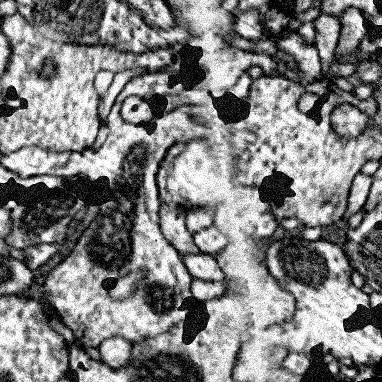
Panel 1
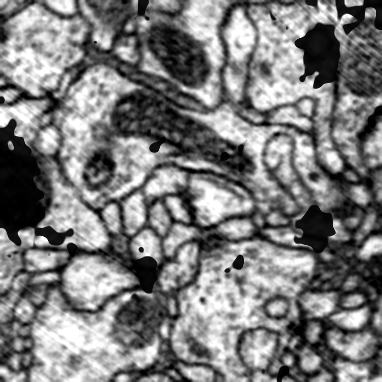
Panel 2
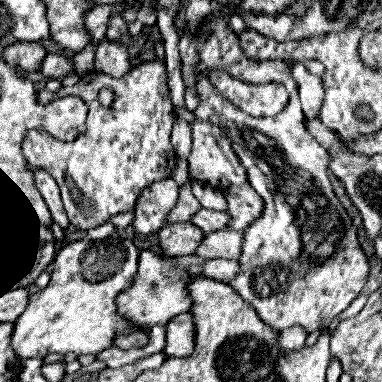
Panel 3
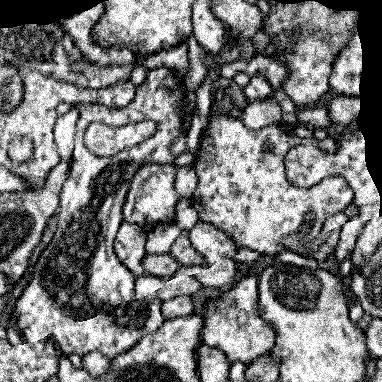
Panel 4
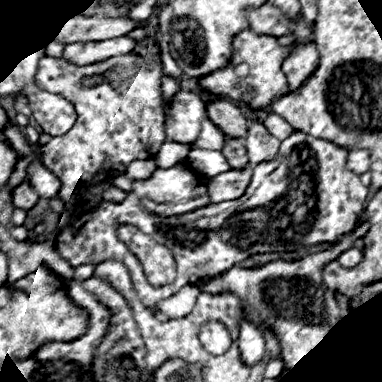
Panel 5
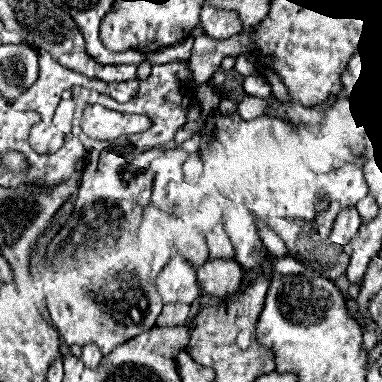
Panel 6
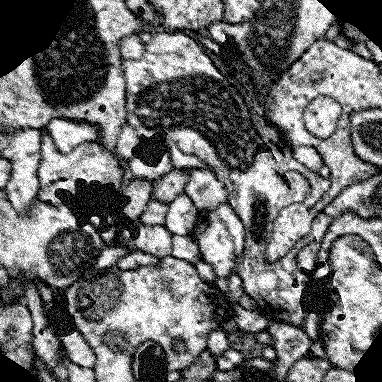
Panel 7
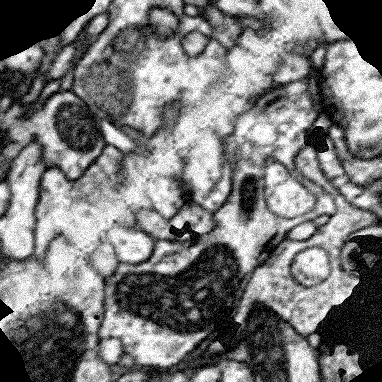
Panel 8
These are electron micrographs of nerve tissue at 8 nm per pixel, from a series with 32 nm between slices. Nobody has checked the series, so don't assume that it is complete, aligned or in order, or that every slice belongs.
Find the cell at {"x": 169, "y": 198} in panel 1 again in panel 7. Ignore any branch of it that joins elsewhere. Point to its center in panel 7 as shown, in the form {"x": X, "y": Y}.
{"x": 219, "y": 234}

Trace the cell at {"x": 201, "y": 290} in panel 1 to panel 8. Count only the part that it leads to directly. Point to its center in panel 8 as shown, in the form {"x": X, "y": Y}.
{"x": 103, "y": 262}

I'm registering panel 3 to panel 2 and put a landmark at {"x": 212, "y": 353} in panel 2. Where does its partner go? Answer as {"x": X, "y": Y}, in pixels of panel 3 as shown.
{"x": 66, "y": 173}

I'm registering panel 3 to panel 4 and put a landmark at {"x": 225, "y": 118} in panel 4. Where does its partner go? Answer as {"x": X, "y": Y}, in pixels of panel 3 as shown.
{"x": 150, "y": 67}

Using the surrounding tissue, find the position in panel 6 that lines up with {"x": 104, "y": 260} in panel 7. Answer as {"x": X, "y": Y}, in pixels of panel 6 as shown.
{"x": 286, "y": 265}

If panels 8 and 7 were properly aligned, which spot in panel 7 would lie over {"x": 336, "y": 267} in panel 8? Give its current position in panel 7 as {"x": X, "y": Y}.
{"x": 347, "y": 116}

